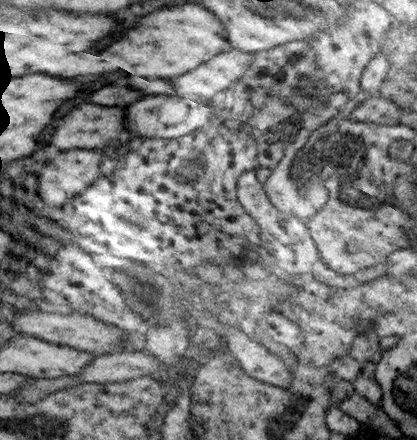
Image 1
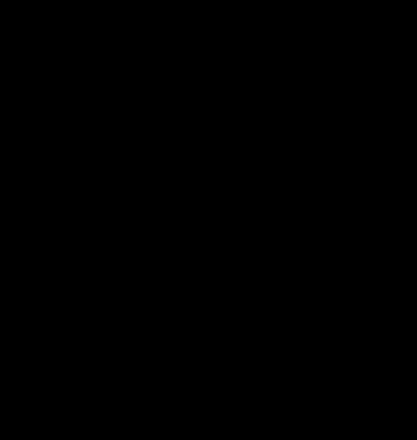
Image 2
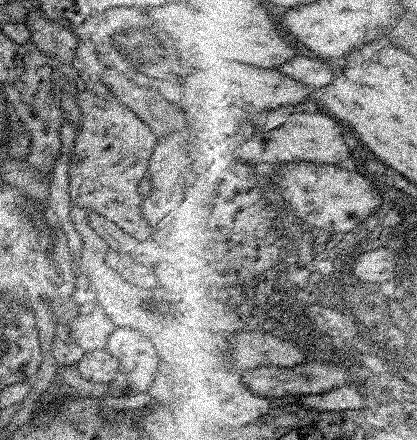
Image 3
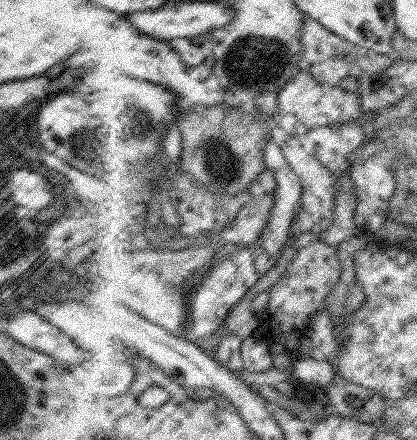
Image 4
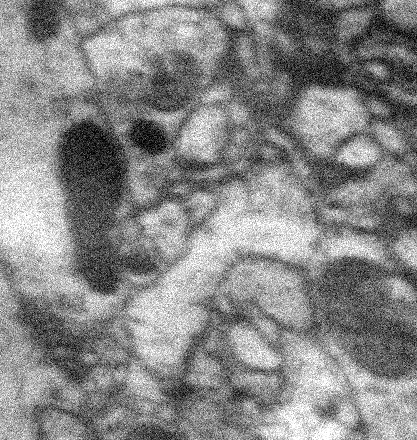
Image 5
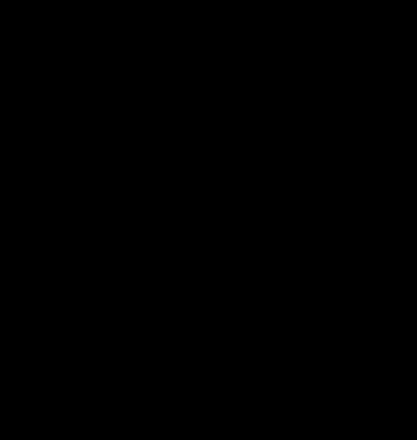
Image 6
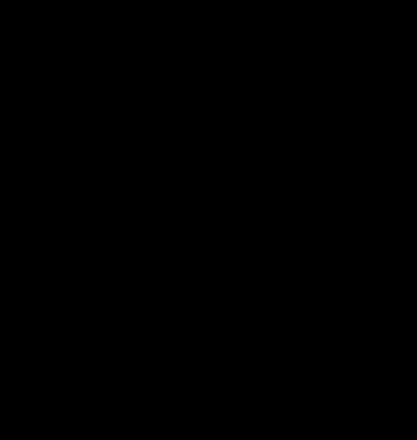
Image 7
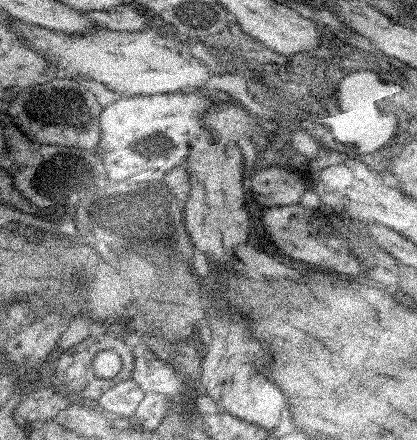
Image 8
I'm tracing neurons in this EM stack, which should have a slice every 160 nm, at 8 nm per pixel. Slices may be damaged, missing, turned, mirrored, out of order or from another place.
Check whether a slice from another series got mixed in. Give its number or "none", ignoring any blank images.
5

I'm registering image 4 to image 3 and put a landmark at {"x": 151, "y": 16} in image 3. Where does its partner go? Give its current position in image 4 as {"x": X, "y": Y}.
{"x": 260, "y": 4}

